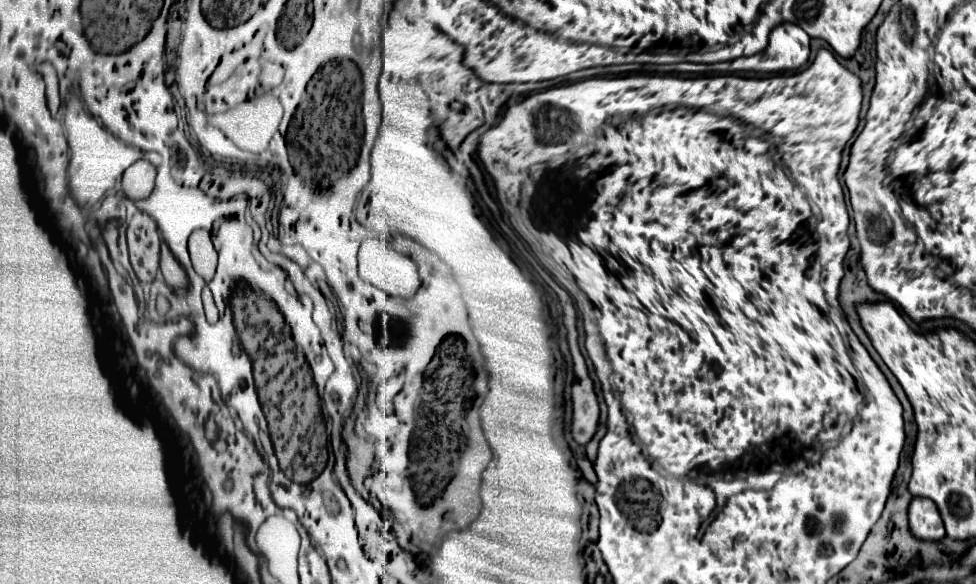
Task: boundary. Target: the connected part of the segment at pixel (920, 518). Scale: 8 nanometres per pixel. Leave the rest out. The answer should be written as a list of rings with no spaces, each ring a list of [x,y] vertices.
[[[914,499],[908,509],[910,533],[922,541],[940,541],[944,537],[944,525],[936,505],[930,499]]]

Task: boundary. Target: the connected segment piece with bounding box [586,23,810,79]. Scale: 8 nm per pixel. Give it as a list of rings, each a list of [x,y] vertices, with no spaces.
[[[782,23],[772,29],[770,43],[766,51],[752,55],[752,57],[738,57],[734,61],[726,63],[714,63],[714,65],[698,65],[698,63],[678,63],[678,65],[614,65],[614,67],[598,67],[588,69],[586,77],[604,77],[604,75],[622,75],[622,73],[736,73],[736,71],[754,71],[754,73],[784,73],[784,71],[796,71],[802,65],[806,65],[810,59],[810,35],[804,33],[798,25]]]

